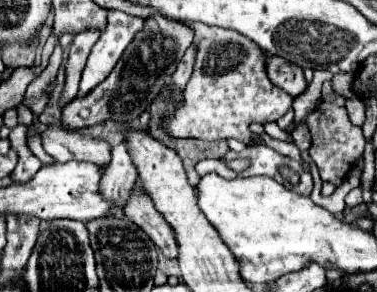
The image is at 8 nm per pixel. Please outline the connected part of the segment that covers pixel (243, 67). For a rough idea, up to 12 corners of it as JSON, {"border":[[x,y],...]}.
{"border":[[189,23],[197,49],[173,137],[247,143],[293,97],[263,51],[231,29]]}

